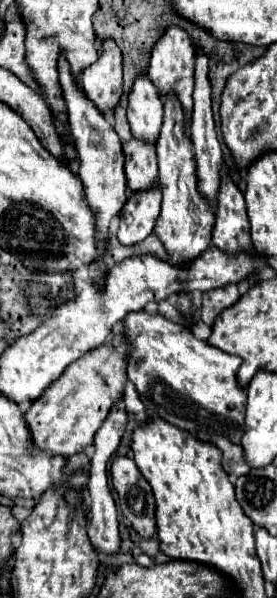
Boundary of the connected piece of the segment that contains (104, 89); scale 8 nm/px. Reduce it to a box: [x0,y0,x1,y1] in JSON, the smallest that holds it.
[79,38,123,112]

